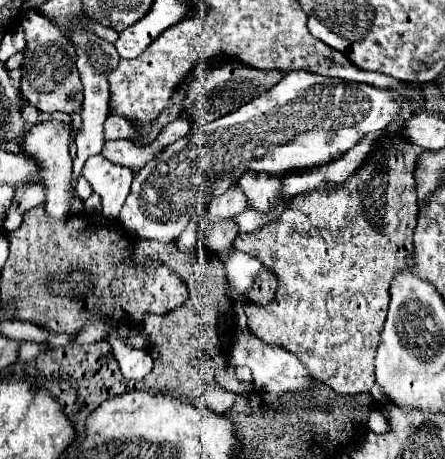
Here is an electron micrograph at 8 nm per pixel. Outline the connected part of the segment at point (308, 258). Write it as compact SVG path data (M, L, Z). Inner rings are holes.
M357 69L357 81L369 83L377 89L393 89L397 93L399 119L383 129L383 139L369 155L369 161L345 181L345 185L319 185L313 191L295 195L281 217L253 233L239 233L233 247L259 259L267 269L277 275L279 289L273 303L259 307L252 303L244 306L249 331L269 345L289 349L315 379L323 381L339 395L355 395L369 391L375 383L373 357L379 345L379 335L389 307L389 287L393 277L409 263L413 251L413 231L417 225L417 195L413 183L415 159L421 153L417 145L401 137L403 123L415 115L417 105L423 105L421 91L411 83L393 81L383 73ZM401 89L409 89L409 97L401 97Z

